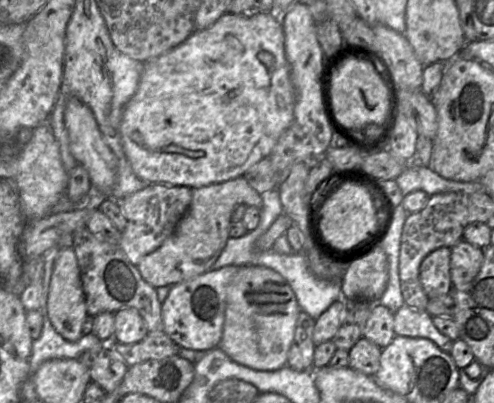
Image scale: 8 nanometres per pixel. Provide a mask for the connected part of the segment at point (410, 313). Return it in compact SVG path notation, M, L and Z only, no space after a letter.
M404 304L394 313L394 332L399 336L429 339L448 354L452 349L453 341L434 326L432 316L426 310Z

